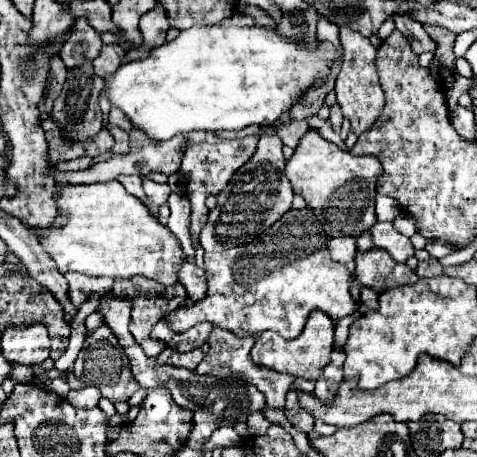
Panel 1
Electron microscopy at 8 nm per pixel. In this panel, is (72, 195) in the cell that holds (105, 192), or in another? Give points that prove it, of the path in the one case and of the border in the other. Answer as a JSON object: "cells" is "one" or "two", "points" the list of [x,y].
{"cells":"one","points":[[89,200]]}

